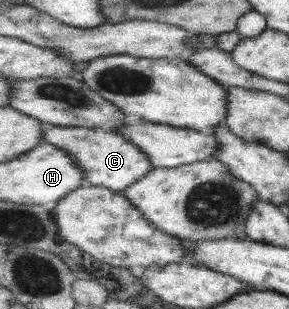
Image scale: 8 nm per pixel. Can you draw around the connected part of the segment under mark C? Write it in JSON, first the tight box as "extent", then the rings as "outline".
{"extent":[43,125,155,193],"outline":[[[47,125],[43,140],[69,150],[77,164],[85,170],[85,178],[93,185],[119,193],[128,190],[136,181],[140,181],[155,169],[149,155],[140,146],[136,146],[113,129]]]}

